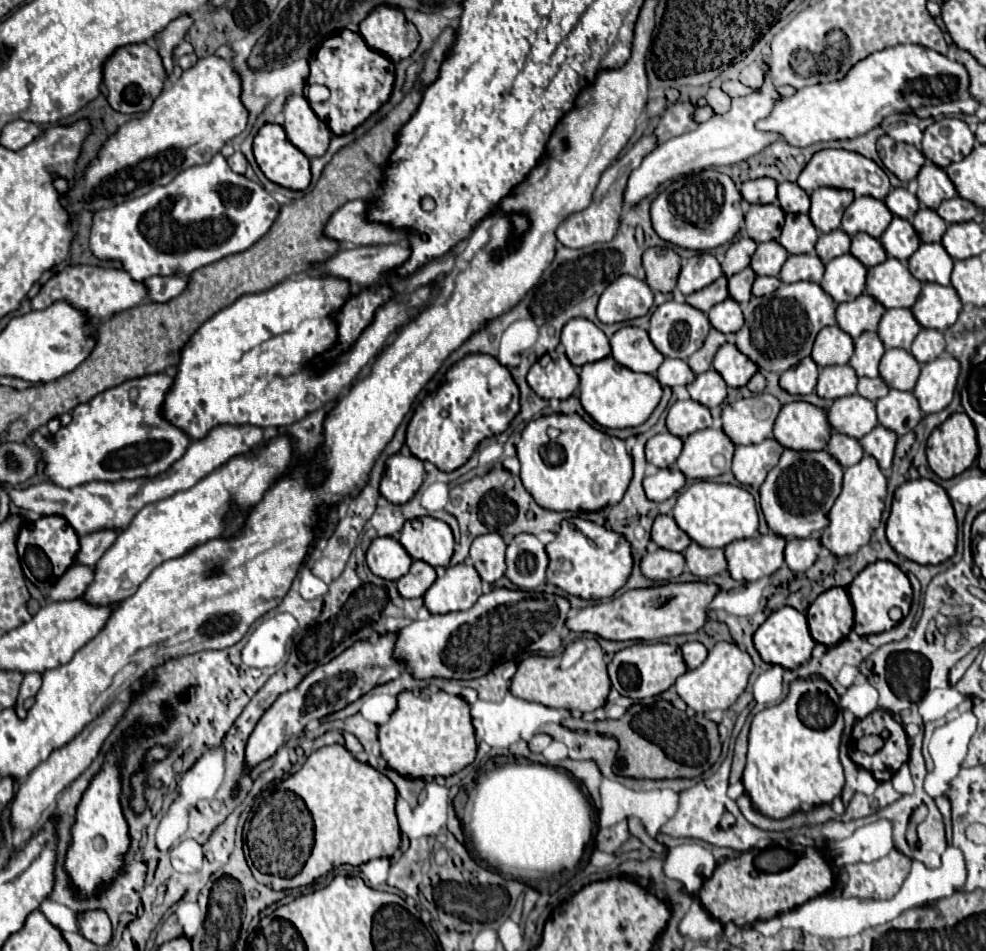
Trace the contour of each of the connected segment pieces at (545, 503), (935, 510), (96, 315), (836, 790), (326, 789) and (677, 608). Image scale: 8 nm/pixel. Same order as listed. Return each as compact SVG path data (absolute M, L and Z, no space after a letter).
M578 413L542 415L530 421L516 445L520 479L534 501L550 511L598 511L620 503L632 479L632 455L618 437L594 429Z
M930 479L902 483L892 501L892 511L886 523L888 543L896 553L920 565L940 565L954 555L956 549L956 517L946 491Z
M66 265L54 277L50 277L38 295L32 299L32 309L46 309L54 301L68 301L76 309L86 309L94 323L110 317L118 311L140 305L148 297L144 281L134 281L126 269L112 267L92 267L92 265Z
M800 679L800 681L790 683L788 697L782 703L756 713L750 723L748 761L744 767L742 783L746 787L752 807L764 817L786 819L802 811L802 805L822 807L822 805L832 803L834 797L840 795L844 787L844 773L838 759L838 745L840 745L842 729L844 729L842 711L836 703L834 689L824 679L808 679L808 681Z
M328 745L314 751L302 769L283 779L277 784L277 789L290 789L304 799L314 819L316 843L304 869L290 879L260 872L250 859L248 845L244 844L247 863L258 883L270 885L276 891L310 885L314 879L326 875L336 865L362 865L376 857L392 857L400 847L400 829L394 813L394 783L368 763L356 761L344 745Z
M690 581L690 583L664 583L656 587L644 589L628 589L620 597L594 603L578 613L570 615L566 625L576 631L588 631L612 641L652 641L672 635L692 635L704 627L706 619L710 617L710 603L718 595L720 585L704 583L704 581Z

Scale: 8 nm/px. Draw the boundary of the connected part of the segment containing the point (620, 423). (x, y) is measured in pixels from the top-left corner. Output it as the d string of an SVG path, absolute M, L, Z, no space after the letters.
M612 355L594 363L586 363L580 371L580 403L586 413L590 413L590 417L602 427L624 429L642 425L656 409L660 397L662 387L654 375L636 373L616 363Z

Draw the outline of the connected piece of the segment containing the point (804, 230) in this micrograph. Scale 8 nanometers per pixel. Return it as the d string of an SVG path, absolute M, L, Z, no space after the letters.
M788 213L786 223L782 227L780 245L792 253L814 253L814 245L818 239L818 229L806 213Z

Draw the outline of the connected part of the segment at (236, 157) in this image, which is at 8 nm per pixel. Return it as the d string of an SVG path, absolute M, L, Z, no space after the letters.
M236 151L236 153L228 159L228 165L232 167L232 171L236 171L236 173L244 173L246 167L248 167L248 161L246 161L246 157L242 155L242 151Z

